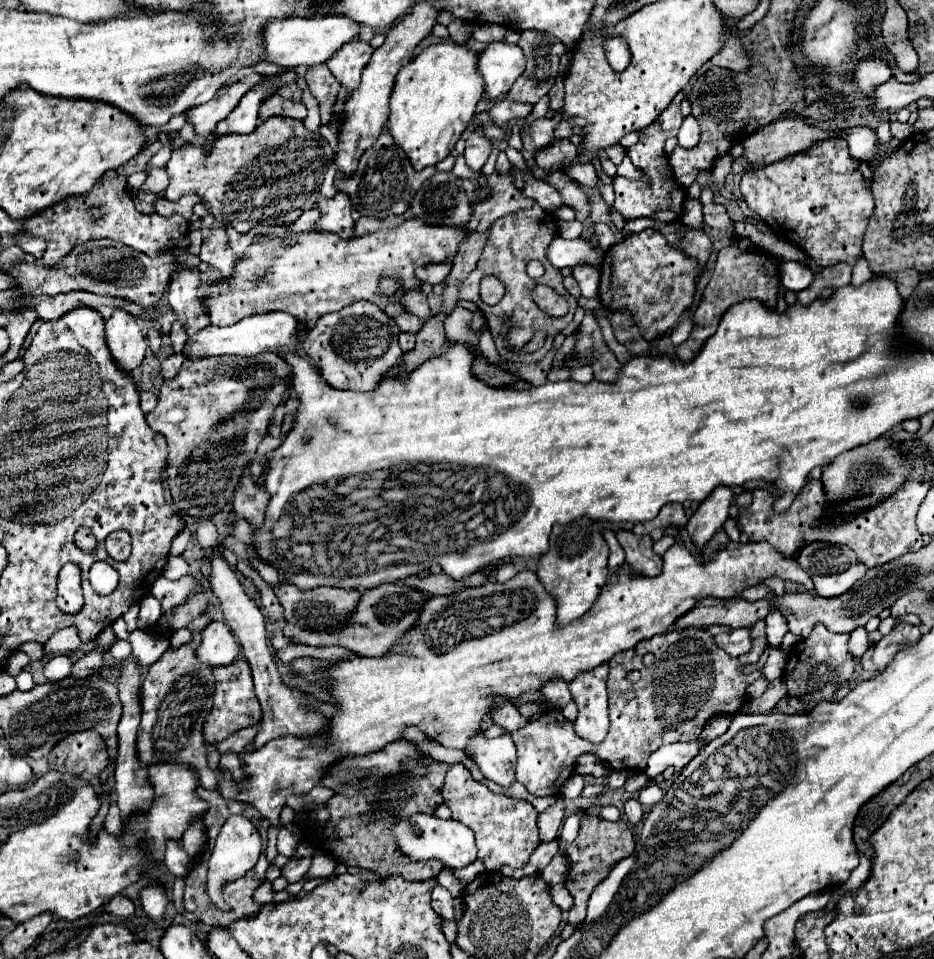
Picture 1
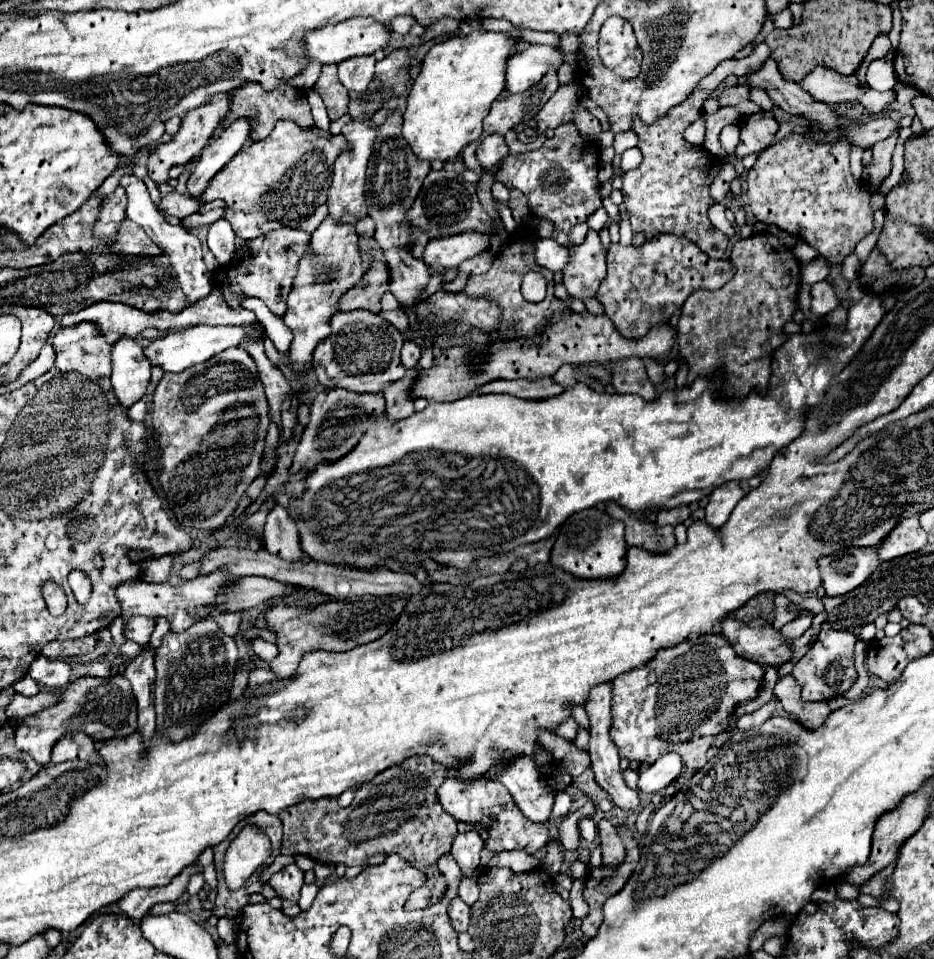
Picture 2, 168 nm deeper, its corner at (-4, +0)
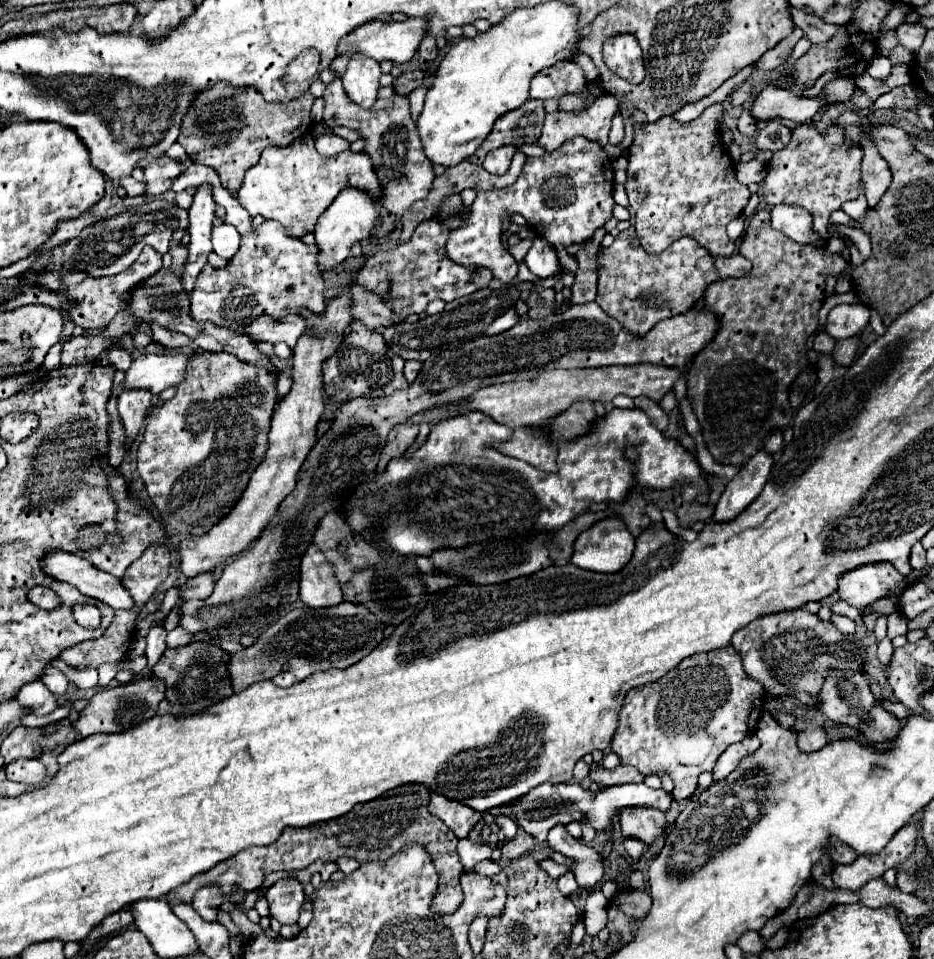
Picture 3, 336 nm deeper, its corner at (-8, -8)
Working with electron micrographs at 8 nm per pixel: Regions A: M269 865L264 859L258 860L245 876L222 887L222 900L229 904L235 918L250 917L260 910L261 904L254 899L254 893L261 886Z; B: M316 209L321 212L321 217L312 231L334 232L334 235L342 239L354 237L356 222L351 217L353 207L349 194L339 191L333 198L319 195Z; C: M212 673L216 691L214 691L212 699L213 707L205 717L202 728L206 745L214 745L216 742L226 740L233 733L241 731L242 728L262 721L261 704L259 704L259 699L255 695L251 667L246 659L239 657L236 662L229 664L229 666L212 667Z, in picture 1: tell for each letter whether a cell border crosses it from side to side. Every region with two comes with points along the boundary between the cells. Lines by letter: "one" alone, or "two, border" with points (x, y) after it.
A: one
B: one
C: one

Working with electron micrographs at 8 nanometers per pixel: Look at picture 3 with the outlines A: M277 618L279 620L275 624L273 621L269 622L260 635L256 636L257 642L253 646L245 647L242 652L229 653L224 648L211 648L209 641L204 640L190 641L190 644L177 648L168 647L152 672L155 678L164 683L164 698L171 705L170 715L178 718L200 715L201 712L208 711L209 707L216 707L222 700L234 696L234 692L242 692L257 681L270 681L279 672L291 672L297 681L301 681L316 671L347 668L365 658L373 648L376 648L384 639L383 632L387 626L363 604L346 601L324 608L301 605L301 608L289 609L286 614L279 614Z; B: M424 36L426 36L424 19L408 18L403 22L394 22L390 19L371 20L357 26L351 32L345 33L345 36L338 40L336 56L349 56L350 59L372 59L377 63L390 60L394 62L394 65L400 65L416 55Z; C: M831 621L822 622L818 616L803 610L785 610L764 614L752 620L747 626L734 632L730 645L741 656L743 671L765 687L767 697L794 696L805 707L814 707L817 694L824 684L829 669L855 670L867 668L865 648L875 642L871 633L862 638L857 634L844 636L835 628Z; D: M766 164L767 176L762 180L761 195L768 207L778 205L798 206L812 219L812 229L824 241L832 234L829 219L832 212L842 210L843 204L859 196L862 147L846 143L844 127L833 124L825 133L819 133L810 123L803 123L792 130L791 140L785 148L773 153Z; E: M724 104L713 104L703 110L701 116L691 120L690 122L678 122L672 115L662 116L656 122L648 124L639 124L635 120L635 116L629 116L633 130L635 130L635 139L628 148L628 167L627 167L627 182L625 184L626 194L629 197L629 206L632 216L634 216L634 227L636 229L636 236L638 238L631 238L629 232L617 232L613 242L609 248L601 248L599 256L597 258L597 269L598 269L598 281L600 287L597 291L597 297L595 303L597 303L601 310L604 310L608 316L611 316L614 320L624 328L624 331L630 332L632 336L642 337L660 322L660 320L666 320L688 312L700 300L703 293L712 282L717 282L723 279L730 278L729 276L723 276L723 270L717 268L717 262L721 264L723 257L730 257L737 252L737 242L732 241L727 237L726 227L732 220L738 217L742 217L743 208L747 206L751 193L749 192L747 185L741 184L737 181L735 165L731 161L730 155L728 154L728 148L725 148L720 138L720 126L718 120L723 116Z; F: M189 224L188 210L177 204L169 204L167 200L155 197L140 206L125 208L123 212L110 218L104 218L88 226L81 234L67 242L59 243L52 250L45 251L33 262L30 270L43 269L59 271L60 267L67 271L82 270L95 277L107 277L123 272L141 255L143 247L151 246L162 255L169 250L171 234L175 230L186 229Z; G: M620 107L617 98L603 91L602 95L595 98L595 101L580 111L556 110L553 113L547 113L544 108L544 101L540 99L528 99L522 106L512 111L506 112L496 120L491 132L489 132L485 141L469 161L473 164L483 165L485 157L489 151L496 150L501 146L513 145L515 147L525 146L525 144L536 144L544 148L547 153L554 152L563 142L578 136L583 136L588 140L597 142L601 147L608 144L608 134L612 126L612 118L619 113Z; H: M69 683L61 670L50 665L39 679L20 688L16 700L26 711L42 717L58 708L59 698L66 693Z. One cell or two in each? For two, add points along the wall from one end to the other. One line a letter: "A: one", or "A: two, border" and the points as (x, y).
A: two, border (231, 653), (228, 662), (228, 673), (234, 691)
B: one
C: one
D: one
E: two, border (638, 238), (646, 251), (655, 254), (675, 239), (687, 236), (712, 256), (722, 258)
F: one
G: two, border (548, 113), (544, 117), (537, 139), (538, 142)
H: two, border (37, 679), (48, 689), (58, 698)

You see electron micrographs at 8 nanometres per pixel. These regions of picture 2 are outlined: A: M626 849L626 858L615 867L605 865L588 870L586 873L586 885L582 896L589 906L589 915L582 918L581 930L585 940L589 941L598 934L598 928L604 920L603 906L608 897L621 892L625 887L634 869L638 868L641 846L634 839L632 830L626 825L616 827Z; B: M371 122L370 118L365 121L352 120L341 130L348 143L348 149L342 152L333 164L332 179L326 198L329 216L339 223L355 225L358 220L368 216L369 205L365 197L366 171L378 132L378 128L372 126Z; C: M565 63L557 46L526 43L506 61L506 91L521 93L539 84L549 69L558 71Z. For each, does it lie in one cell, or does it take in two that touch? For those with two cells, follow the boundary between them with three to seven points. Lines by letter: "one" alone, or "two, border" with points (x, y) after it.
A: one
B: one
C: one

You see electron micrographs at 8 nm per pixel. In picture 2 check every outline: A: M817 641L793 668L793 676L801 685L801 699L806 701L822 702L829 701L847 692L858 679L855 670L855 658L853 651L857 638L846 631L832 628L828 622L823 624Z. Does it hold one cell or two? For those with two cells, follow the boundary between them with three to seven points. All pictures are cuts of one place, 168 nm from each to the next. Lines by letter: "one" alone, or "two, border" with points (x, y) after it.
A: one

